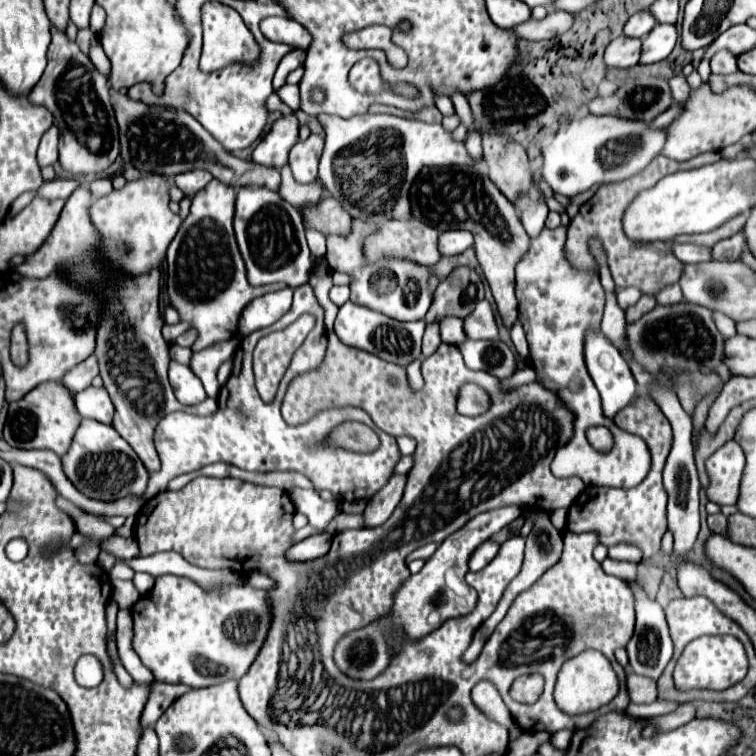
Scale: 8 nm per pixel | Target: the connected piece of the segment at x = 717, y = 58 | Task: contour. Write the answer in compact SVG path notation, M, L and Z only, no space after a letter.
M720 51L712 57L710 67L712 67L712 73L716 73L716 75L730 75L730 73L738 71L738 59L732 57L732 53L728 53L728 51Z

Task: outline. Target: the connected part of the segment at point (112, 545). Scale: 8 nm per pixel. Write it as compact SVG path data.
M108 537L102 542L101 550L112 551L118 559L130 559L130 557L138 557L138 543L136 539L118 539L118 537Z

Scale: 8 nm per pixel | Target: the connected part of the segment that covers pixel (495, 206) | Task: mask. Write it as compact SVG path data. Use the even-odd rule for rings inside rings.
M424 167L410 187L410 209L414 219L428 223L440 233L446 229L474 231L474 249L484 277L496 299L500 317L506 327L518 319L518 303L514 295L514 267L520 255L528 249L526 235L514 205L500 193L500 189L476 167Z

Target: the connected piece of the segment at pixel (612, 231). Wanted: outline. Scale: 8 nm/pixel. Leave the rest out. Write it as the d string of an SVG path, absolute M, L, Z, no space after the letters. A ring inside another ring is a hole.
M704 153L698 155L696 159L678 163L678 161L670 161L670 159L654 159L644 171L640 171L638 175L632 175L620 183L608 183L602 185L598 191L585 202L579 209L578 215L572 219L572 223L568 225L568 241L566 241L566 257L570 259L572 265L582 267L582 269L598 269L594 257L588 253L588 245L586 241L590 237L600 237L606 255L608 255L608 265L612 271L612 279L616 283L616 287L630 287L636 285L642 293L650 293L654 295L664 283L676 283L680 279L680 271L682 271L682 263L672 255L672 247L666 241L654 241L654 243L638 243L628 239L628 235L624 235L624 227L622 227L622 217L624 211L628 207L628 203L632 203L632 197L636 197L640 191L654 187L662 177L682 171L682 169L696 169L708 163L716 163L720 161L722 155L720 153Z

